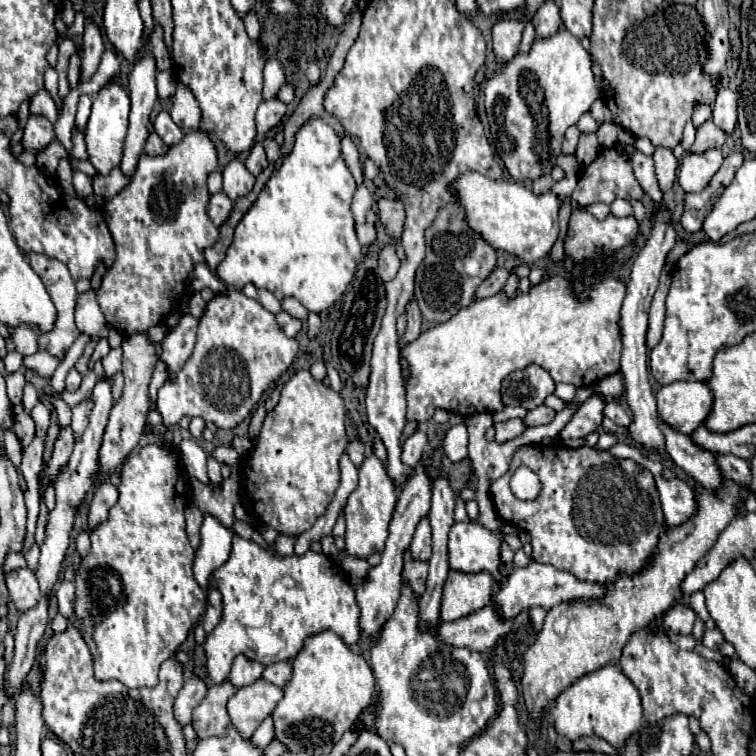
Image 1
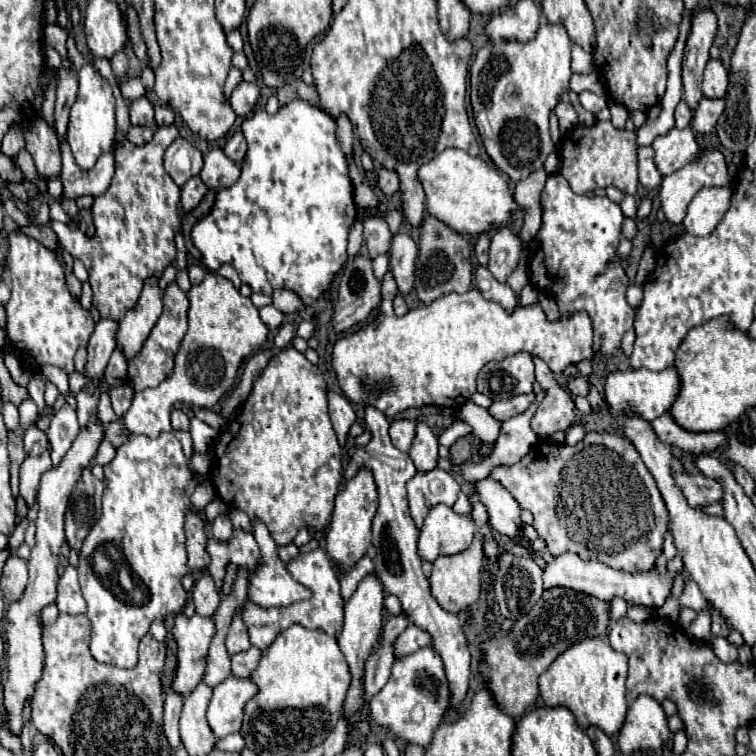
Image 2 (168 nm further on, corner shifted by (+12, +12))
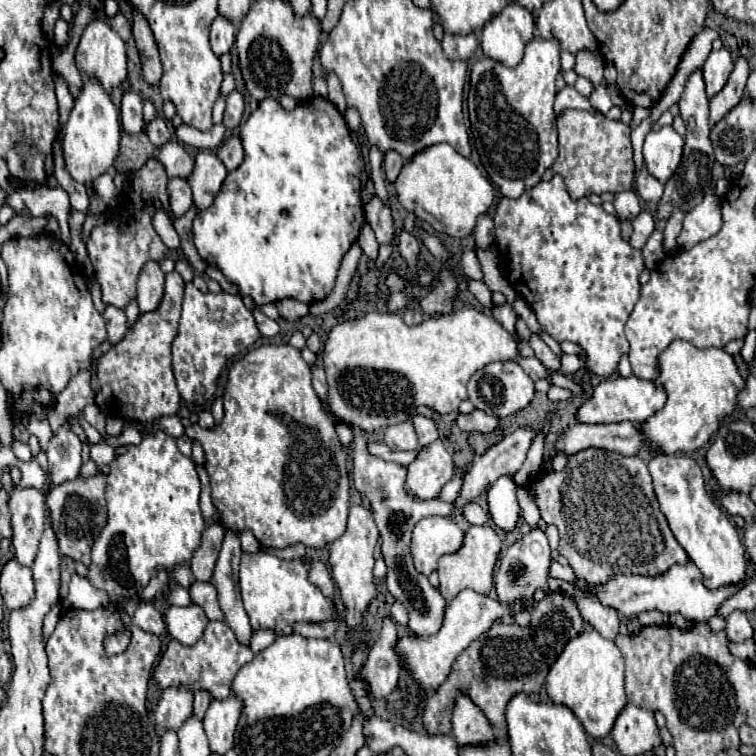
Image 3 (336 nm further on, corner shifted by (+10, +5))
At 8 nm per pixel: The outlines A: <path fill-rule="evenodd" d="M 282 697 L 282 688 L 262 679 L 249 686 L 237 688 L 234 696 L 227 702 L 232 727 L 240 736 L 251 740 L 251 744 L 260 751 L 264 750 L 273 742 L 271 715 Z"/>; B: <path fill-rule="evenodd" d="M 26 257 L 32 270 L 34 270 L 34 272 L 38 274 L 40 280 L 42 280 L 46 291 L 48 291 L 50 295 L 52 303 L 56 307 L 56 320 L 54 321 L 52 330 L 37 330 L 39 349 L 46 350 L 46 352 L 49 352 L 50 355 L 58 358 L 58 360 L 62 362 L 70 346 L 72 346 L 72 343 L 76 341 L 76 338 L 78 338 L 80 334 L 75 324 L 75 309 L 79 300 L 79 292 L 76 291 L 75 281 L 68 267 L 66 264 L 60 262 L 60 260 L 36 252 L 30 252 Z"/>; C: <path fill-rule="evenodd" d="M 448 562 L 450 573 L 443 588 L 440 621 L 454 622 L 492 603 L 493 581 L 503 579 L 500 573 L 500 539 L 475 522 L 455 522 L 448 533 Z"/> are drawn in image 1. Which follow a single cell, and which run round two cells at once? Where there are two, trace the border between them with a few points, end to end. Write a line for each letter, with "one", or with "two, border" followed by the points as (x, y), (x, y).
A: two, border (270, 716), (268, 715), (255, 728), (249, 739)
B: one
C: two, border (450, 569), (467, 572), (486, 570), (493, 580)

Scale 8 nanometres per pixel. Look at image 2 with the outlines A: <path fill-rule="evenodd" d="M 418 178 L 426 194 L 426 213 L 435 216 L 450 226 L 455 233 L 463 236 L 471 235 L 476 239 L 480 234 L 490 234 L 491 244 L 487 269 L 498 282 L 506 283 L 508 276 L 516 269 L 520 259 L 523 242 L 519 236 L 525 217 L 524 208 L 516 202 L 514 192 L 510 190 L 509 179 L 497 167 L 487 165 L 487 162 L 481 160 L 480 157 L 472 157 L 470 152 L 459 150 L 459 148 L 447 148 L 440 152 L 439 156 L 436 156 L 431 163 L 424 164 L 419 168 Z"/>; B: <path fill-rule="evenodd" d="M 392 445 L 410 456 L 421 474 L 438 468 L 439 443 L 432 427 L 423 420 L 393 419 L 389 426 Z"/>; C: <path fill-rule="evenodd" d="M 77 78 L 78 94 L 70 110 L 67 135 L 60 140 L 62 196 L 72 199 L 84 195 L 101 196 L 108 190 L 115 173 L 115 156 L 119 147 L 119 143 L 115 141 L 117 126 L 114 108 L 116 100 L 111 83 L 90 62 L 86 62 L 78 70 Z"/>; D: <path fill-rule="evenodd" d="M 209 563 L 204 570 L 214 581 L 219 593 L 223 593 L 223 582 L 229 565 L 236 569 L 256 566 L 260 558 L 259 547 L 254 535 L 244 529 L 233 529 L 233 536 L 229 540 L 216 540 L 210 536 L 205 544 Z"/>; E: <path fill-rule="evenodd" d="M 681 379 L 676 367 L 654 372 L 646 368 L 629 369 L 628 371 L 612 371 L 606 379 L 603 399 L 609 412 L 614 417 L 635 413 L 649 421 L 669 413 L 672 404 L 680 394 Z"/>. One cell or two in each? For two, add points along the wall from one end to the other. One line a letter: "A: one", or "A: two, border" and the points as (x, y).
A: two, border (490, 234), (497, 228), (507, 227), (518, 236)
B: two, border (417, 421), (415, 433), (407, 452)
C: two, border (67, 135), (68, 147), (75, 163), (82, 170), (90, 169), (114, 140)
D: one
E: one

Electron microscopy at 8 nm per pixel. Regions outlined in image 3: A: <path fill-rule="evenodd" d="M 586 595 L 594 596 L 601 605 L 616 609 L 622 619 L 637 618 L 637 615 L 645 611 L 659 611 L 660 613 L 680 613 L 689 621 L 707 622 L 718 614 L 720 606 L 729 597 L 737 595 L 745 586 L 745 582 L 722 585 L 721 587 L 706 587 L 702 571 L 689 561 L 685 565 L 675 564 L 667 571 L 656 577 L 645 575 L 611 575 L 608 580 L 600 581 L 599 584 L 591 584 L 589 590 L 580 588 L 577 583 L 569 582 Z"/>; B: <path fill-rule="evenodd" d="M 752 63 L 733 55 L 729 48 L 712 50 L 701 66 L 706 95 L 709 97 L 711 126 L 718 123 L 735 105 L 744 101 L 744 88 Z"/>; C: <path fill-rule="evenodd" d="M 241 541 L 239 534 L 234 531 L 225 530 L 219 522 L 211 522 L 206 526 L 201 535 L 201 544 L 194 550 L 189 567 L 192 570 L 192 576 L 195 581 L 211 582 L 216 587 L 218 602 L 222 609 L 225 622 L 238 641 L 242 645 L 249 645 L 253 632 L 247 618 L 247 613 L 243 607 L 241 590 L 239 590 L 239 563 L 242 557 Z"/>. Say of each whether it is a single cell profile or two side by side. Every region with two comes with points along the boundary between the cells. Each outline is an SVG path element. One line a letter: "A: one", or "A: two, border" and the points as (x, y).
A: one
B: two, border (734, 56), (733, 66), (726, 82), (709, 99)
C: two, border (225, 530), (213, 566), (211, 581)

